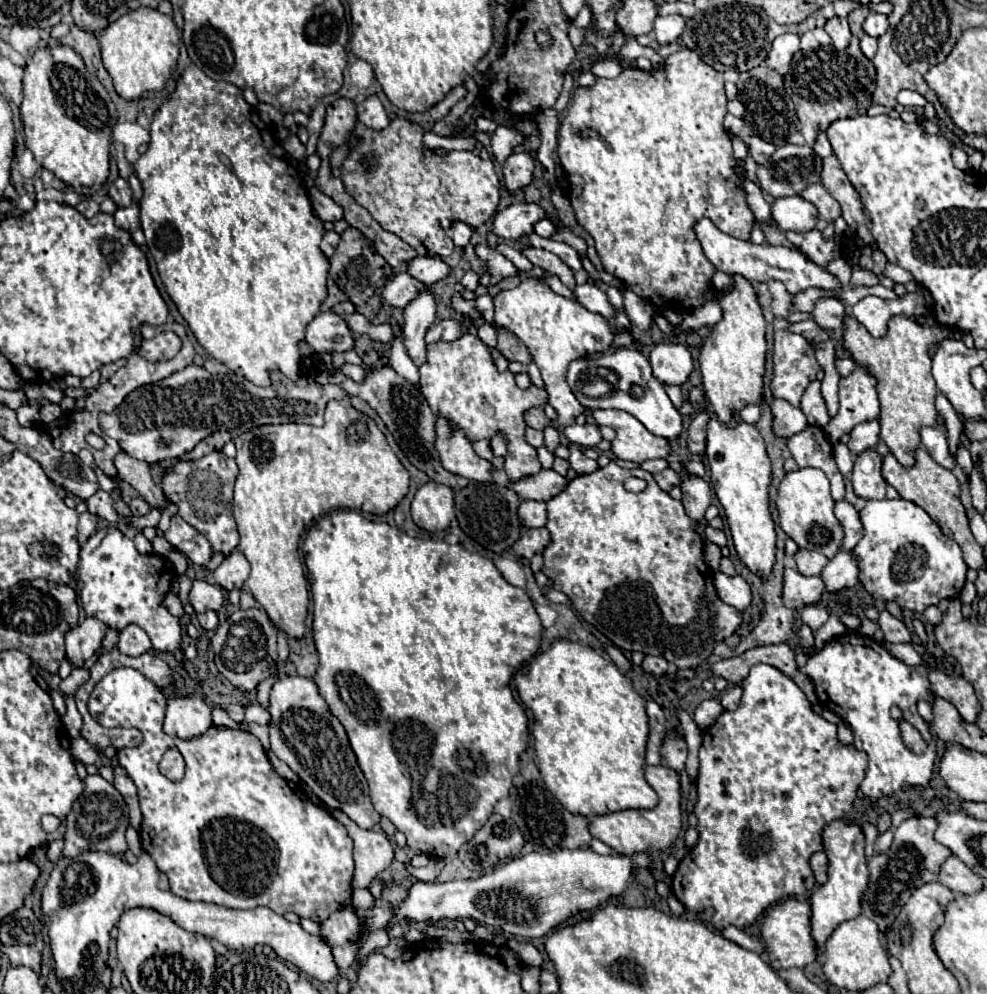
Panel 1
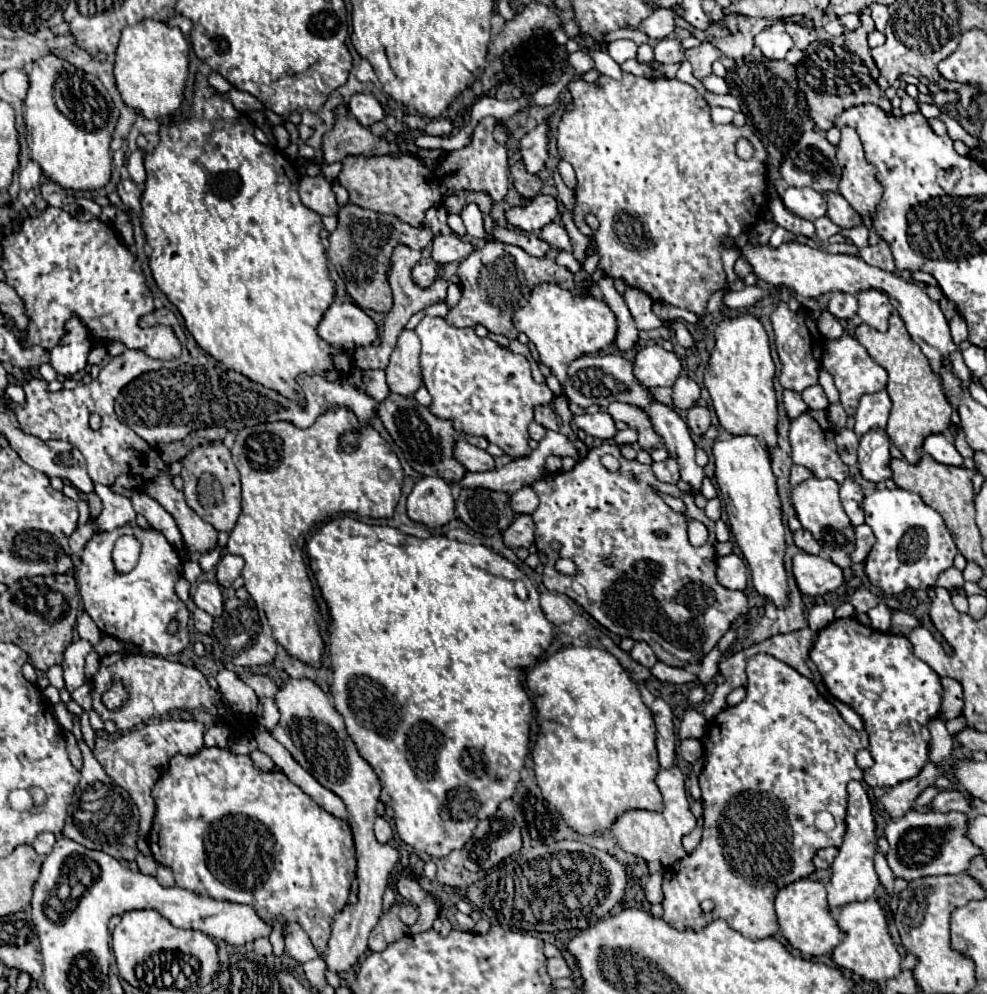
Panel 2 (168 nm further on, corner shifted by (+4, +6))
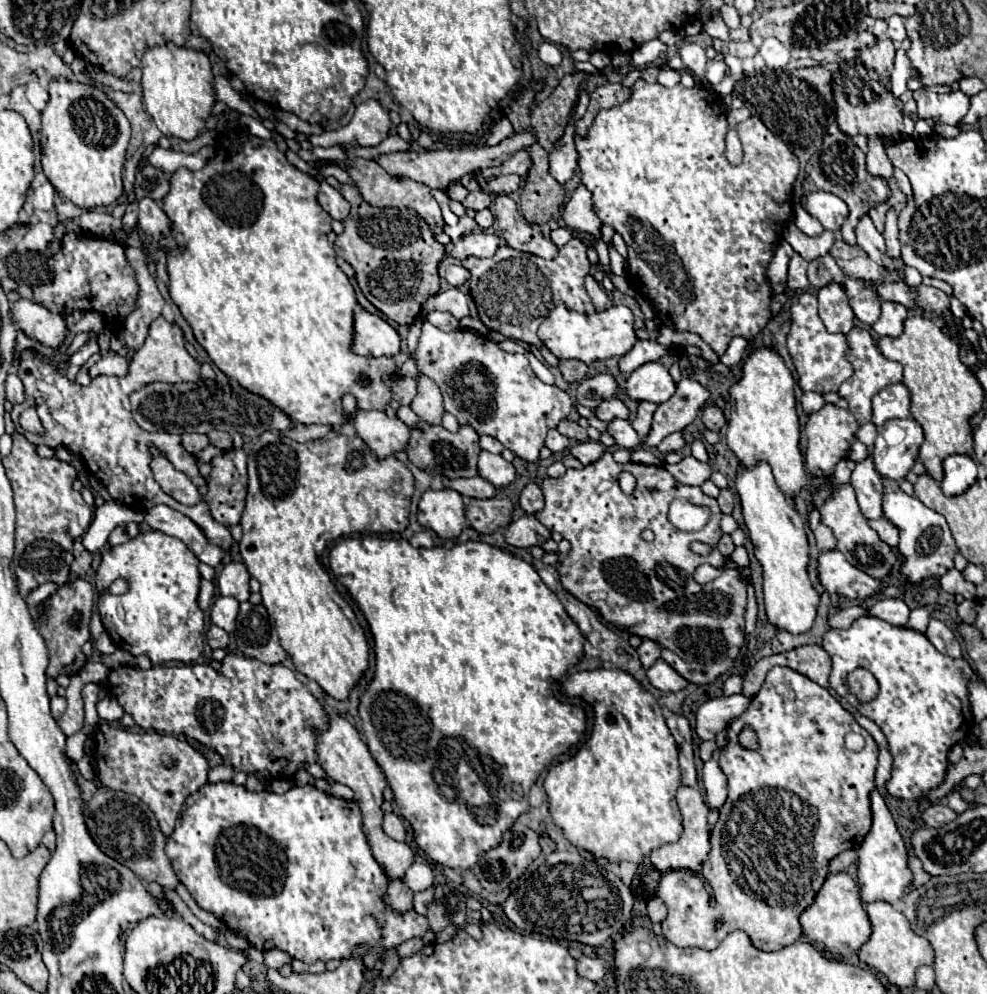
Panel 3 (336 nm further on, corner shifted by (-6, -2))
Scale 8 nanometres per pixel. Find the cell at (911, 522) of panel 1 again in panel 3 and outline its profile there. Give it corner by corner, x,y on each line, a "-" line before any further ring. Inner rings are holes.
904,492
884,494
882,510
884,510
884,518
890,520
900,530
898,552
902,556
902,566
900,566
902,586
916,586
926,578
942,578
946,570
954,568
954,556
958,548
942,514
930,510
918,498
908,496
-
914,544
916,544
916,554
914,554

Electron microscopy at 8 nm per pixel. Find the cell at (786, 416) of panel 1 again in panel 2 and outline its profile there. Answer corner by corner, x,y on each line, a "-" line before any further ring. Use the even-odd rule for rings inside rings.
742,314
738,318
730,318
718,324
716,332
716,348
710,356
704,384
712,396
712,404
716,408
716,416
720,420
722,430
728,434
740,436
750,434
760,438
768,450
776,448
776,422
778,422
778,402
774,390
776,366
770,356
768,334
760,320
750,314

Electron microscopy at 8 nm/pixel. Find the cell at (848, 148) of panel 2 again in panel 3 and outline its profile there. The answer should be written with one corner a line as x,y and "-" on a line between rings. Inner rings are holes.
868,138
868,152
866,152
866,172
872,176
880,176
884,180
892,178
892,164
888,162
888,156
884,154
884,144
880,138

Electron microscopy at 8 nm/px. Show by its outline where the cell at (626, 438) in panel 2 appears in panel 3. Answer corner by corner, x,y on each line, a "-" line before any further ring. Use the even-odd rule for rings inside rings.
682,378
678,382
676,394
670,400
662,402
654,412
652,428
642,442
646,446
658,446
658,442
668,434
684,430
696,418
698,410
708,402
708,398
710,392
702,384
690,378

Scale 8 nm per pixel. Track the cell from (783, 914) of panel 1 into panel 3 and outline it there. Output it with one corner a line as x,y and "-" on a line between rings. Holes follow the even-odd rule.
844,872
828,874
820,892
814,896
814,902
800,914
802,932
810,938
812,944
830,952
832,956
854,956
860,946
870,938
872,928
868,914
864,914
862,900
858,894
858,884

